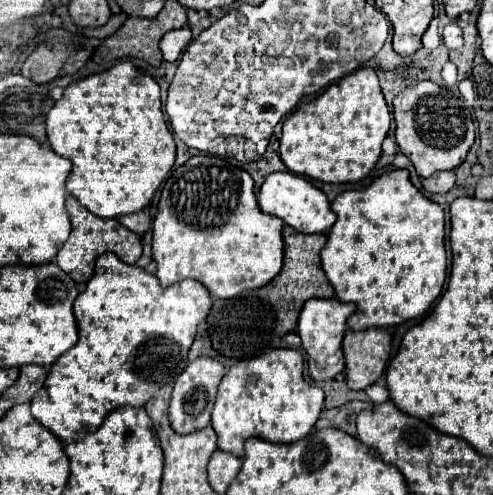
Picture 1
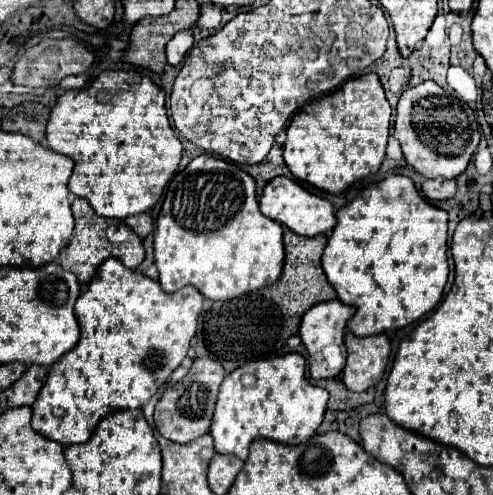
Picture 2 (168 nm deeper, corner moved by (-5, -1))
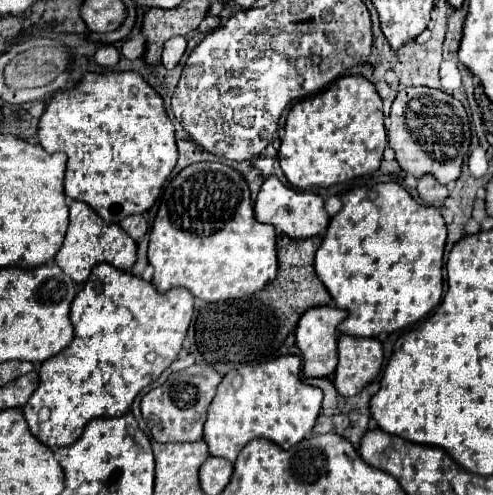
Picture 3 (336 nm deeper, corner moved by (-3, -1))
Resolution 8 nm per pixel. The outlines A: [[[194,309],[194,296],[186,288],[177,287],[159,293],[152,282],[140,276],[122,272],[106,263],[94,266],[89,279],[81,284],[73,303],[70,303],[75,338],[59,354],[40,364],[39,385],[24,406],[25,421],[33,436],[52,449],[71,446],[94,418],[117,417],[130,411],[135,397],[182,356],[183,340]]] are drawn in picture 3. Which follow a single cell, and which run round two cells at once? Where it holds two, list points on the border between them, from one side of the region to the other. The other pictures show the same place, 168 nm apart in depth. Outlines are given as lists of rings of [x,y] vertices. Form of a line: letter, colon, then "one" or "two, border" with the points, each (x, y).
A: one

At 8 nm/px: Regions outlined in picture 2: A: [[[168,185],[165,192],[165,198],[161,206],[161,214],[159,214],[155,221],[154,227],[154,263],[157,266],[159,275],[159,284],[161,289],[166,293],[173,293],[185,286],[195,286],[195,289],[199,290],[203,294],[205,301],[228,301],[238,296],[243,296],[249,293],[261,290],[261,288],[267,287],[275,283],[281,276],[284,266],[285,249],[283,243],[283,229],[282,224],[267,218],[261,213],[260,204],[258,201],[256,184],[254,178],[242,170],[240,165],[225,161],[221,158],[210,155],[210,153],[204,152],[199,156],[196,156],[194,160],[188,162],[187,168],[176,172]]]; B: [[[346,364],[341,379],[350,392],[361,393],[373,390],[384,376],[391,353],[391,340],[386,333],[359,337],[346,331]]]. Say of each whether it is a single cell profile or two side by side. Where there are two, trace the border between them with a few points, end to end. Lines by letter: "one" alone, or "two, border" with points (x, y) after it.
A: one
B: one

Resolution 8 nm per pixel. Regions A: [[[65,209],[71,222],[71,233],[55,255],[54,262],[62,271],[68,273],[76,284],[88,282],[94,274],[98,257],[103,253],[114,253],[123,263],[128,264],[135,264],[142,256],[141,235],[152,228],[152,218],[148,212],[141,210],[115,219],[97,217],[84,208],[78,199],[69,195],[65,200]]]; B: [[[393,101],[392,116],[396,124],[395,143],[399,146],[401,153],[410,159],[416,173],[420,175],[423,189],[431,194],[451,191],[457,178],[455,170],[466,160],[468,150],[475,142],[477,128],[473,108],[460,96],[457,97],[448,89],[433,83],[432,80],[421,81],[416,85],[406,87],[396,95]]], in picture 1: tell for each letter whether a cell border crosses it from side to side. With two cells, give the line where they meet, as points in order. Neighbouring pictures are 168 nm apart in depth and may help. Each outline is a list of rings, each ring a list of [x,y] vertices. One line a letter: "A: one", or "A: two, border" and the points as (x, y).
A: two, border (117, 218), (118, 221), (140, 236)
B: two, border (454, 170), (437, 170), (430, 176), (421, 178)

